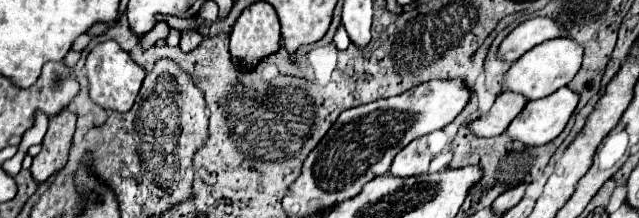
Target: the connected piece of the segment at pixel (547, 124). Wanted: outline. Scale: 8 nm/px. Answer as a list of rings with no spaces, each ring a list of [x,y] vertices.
[[[560,88],[560,92],[552,96],[528,102],[506,132],[512,140],[520,140],[526,146],[548,144],[564,130],[576,106],[576,92],[570,88]]]

